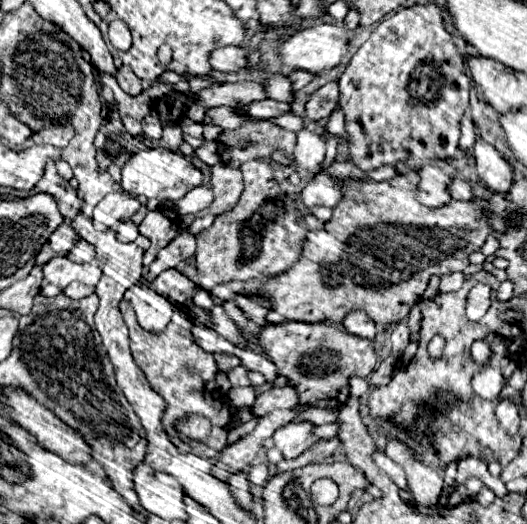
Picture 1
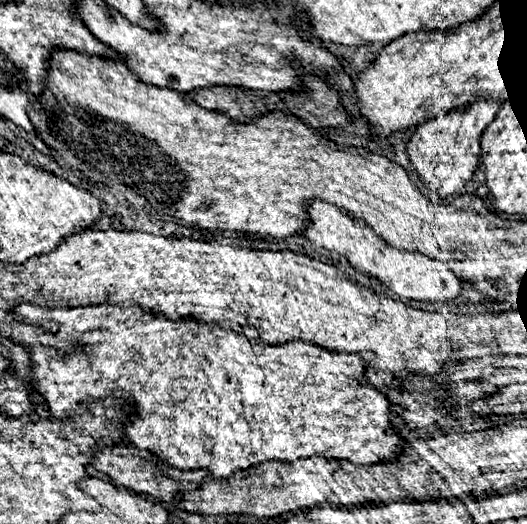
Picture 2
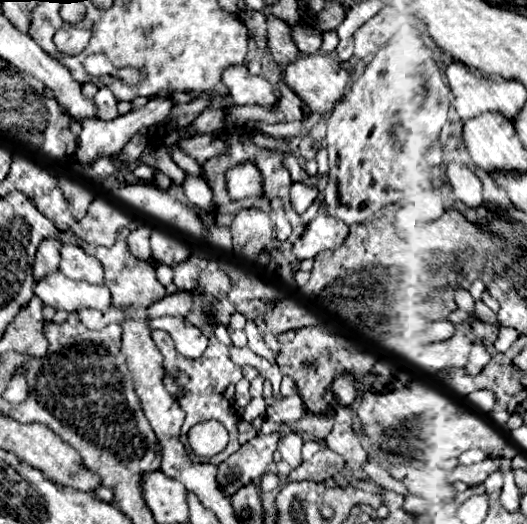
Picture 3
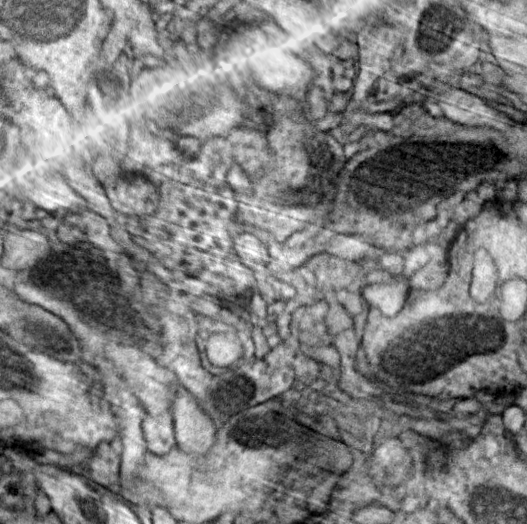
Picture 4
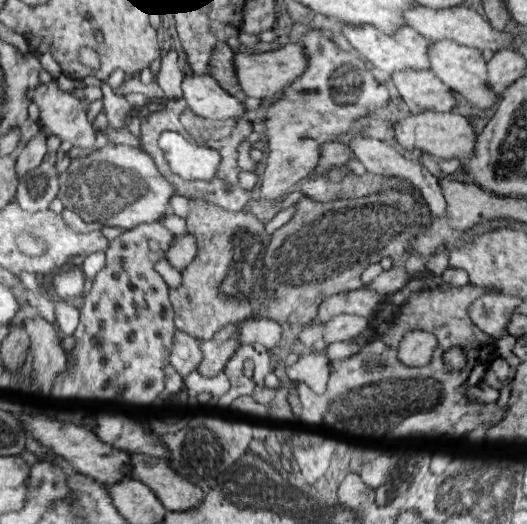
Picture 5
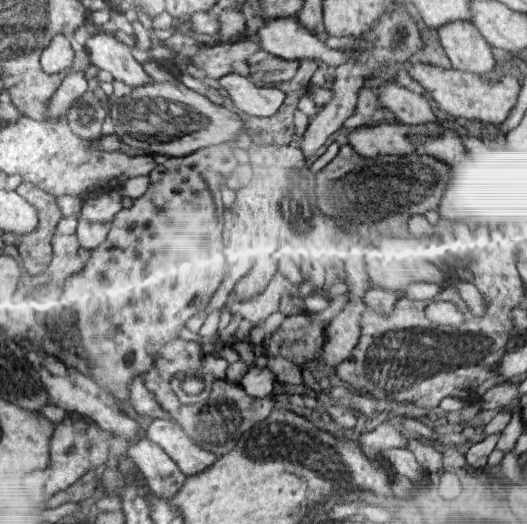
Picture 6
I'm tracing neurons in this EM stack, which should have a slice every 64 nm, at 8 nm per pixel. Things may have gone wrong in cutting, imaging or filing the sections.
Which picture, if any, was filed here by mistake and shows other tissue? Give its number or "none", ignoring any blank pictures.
2

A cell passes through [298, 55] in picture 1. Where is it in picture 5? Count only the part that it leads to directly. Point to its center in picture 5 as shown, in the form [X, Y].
[264, 74]

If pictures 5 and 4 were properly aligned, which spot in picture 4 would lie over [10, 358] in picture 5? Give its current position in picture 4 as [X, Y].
[66, 237]

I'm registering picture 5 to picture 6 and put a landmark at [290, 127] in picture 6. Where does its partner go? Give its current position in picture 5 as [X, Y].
[236, 190]

